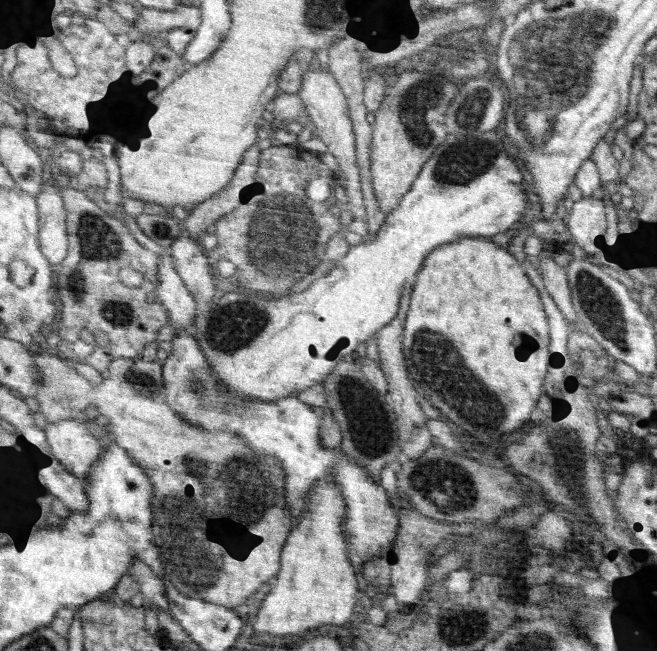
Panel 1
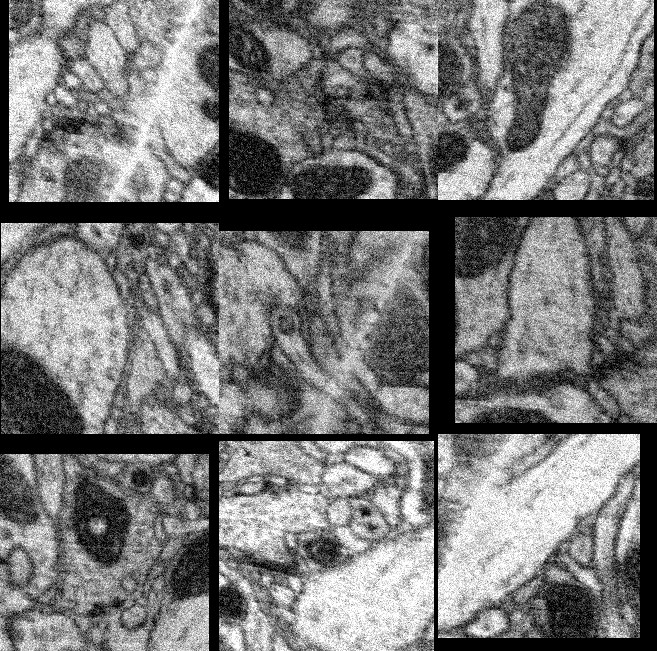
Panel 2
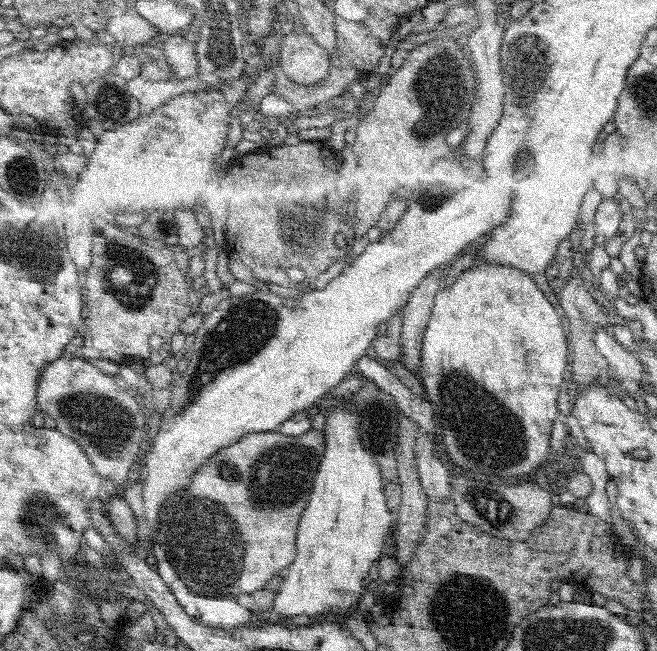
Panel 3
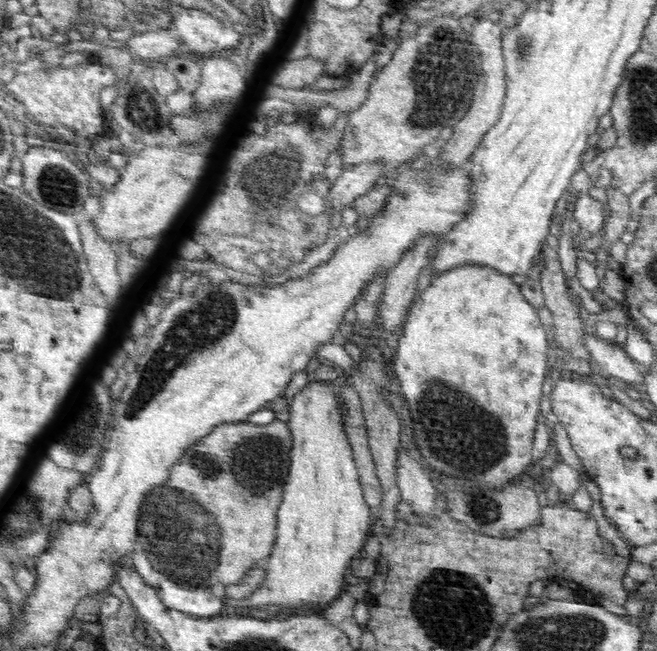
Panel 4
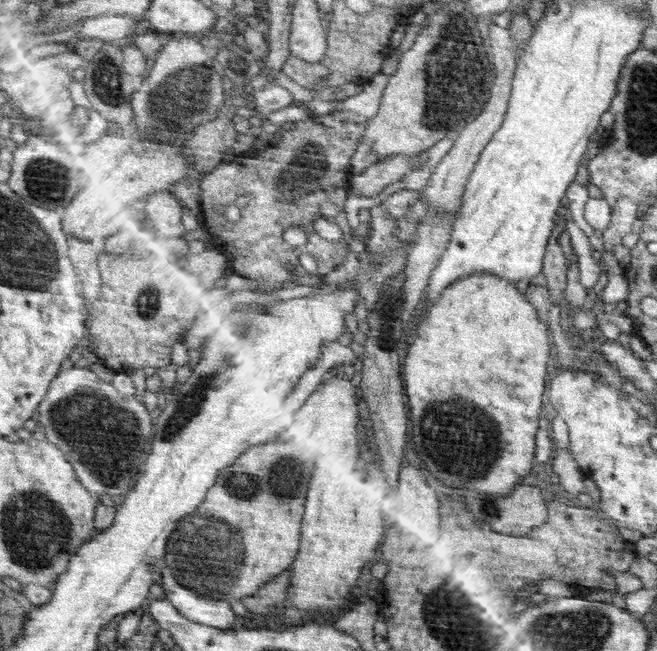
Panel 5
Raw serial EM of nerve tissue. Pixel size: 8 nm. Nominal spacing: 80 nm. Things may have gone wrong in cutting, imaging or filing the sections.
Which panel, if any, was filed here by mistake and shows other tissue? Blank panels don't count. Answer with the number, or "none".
none

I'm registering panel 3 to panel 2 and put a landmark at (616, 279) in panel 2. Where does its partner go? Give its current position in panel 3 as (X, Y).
(407, 527)

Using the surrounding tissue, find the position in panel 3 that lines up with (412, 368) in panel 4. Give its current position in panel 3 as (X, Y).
(437, 375)

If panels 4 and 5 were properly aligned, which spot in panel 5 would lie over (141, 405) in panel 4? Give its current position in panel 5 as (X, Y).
(175, 428)

